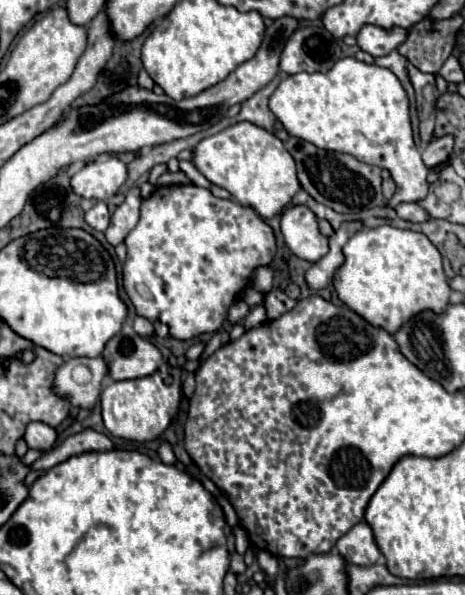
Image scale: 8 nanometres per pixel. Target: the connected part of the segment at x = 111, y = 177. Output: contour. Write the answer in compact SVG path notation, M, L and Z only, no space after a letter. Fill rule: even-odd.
M118 156L100 158L86 164L72 176L72 188L82 198L104 200L114 196L128 180L128 166Z

